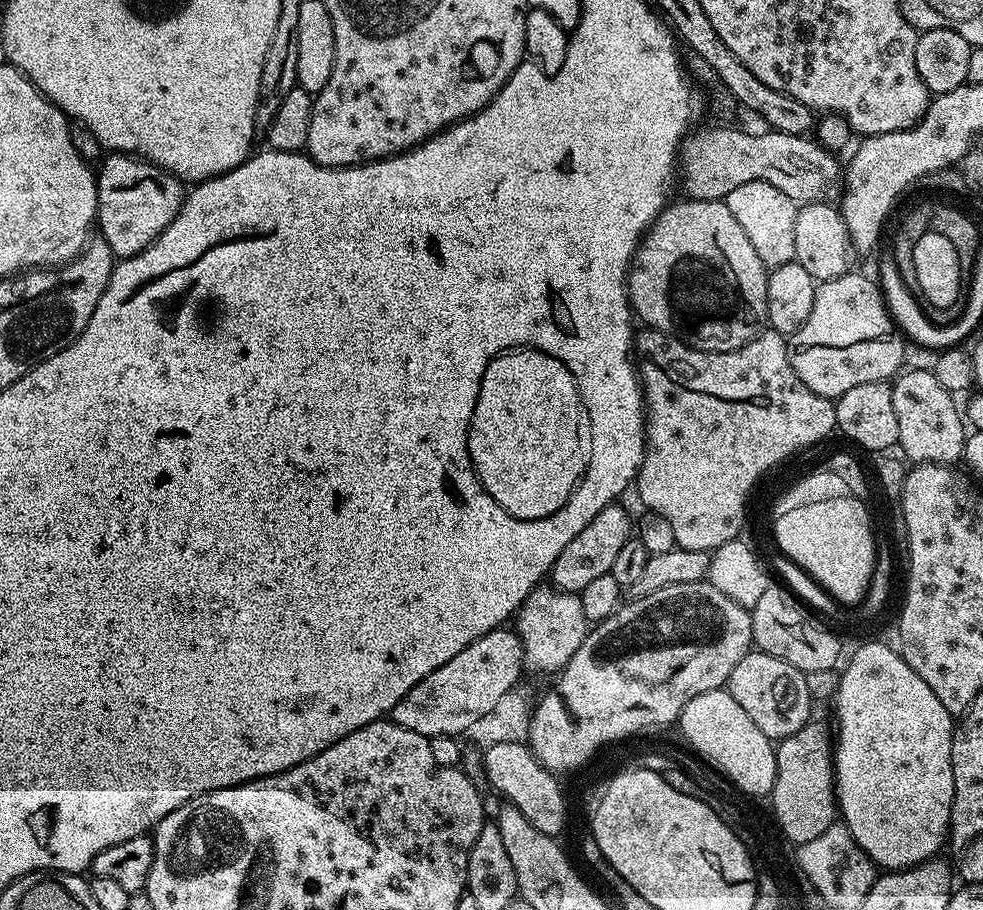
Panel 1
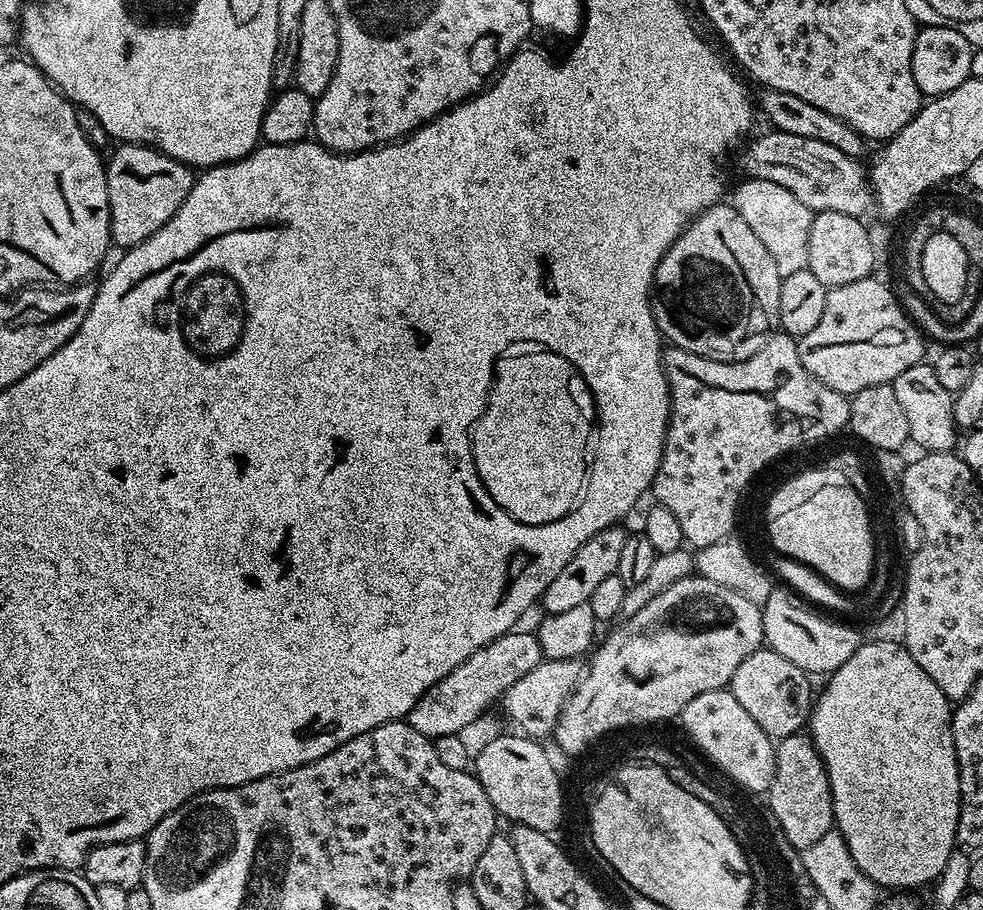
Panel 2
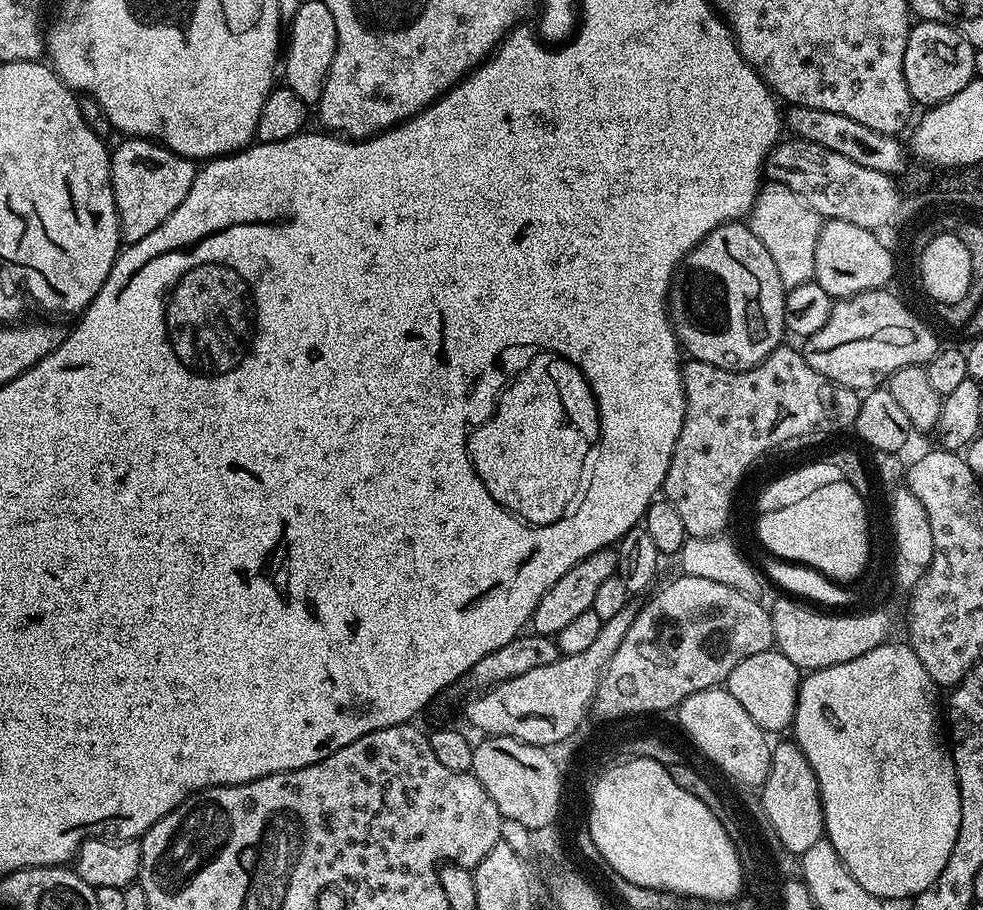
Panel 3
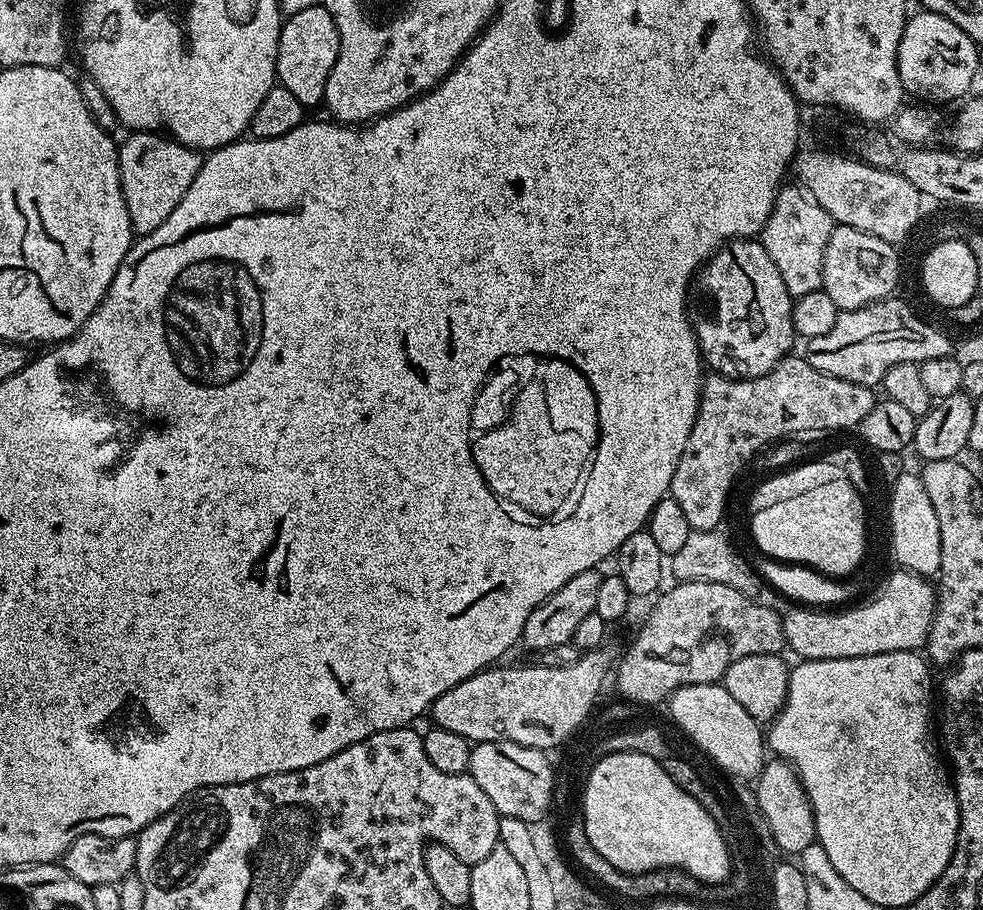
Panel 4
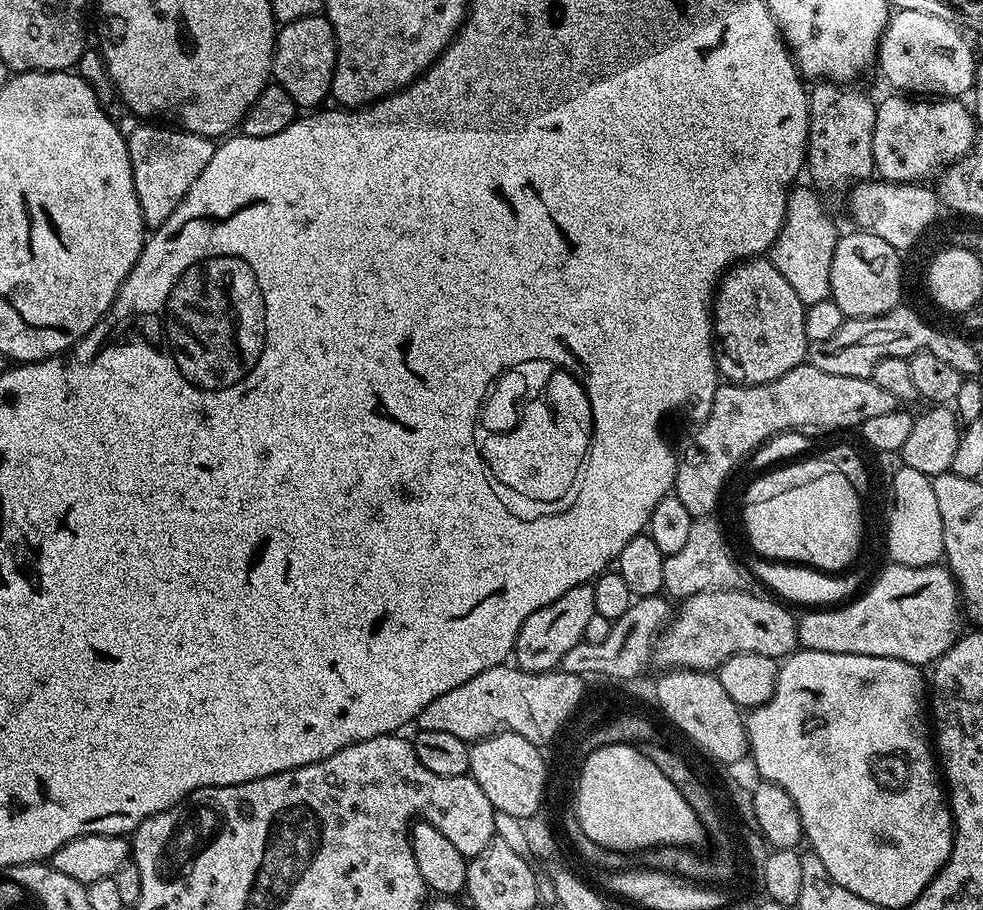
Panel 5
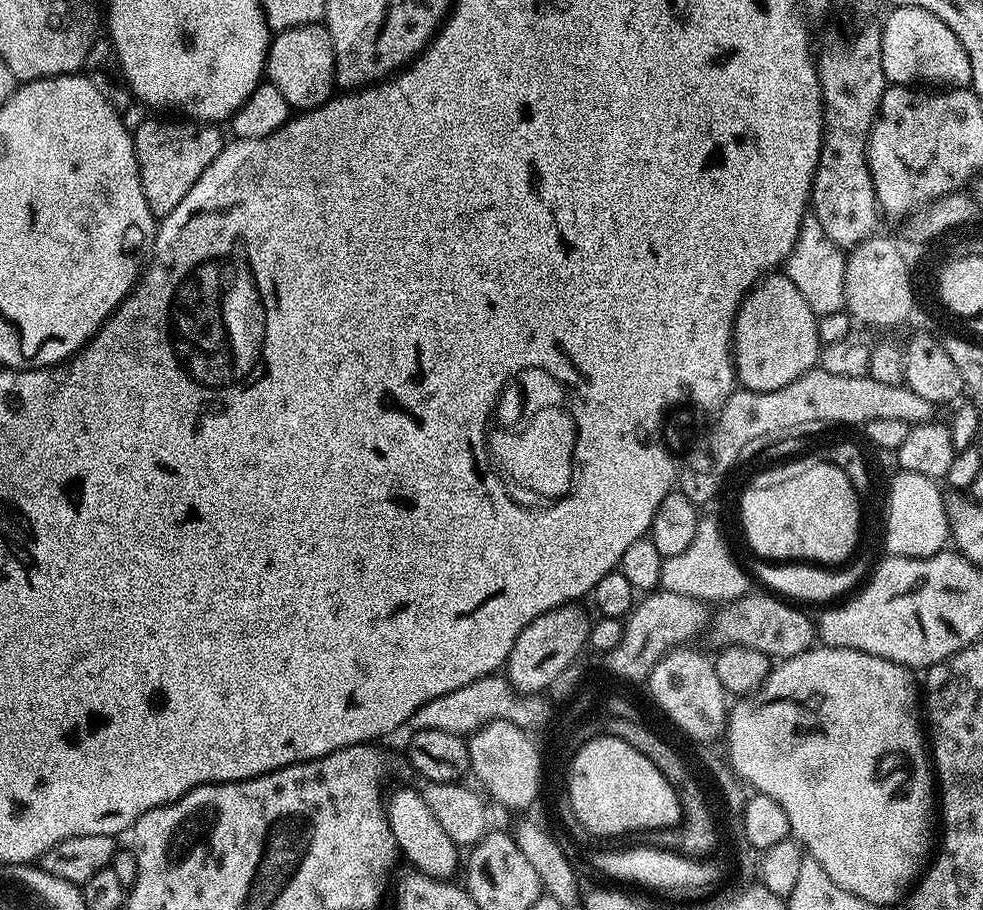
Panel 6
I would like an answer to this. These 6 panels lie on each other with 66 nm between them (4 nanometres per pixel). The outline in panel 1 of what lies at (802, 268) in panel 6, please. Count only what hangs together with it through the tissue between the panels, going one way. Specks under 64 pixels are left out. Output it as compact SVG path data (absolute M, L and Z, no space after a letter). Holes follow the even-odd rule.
M761 180L745 182L735 190L730 190L726 202L730 206L730 214L738 218L738 223L742 225L746 238L750 238L750 243L754 245L758 258L762 258L762 262L769 269L795 261L794 224L798 205L785 194L783 187L770 186L770 182Z

